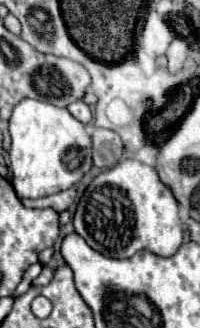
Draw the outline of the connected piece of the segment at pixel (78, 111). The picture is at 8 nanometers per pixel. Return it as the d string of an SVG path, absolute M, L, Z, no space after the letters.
M79 100L79 102L73 102L71 106L67 106L67 110L77 118L77 120L81 120L81 122L91 122L91 110L89 110L89 106L83 102L83 100Z

